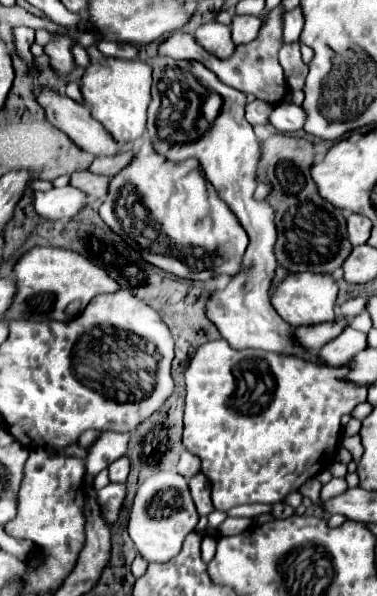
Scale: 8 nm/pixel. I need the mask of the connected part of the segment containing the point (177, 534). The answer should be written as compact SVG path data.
M158 472L150 476L136 492L128 522L128 534L138 554L146 562L162 564L166 560L172 560L180 552L184 538L196 528L196 524L198 512L190 498L186 478L178 472Z

